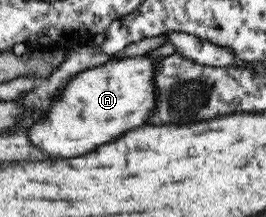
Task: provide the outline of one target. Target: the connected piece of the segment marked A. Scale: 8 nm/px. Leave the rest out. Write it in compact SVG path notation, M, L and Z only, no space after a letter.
M130 55L126 58L108 59L100 66L94 66L76 74L68 79L56 92L56 97L48 108L42 111L42 116L33 120L32 126L28 128L28 138L31 144L52 156L62 158L74 158L82 156L86 152L96 150L98 146L104 146L108 142L115 142L124 136L126 132L135 130L138 126L144 126L152 112L156 110L156 85L154 85L154 70L156 64L160 64L158 56Z

